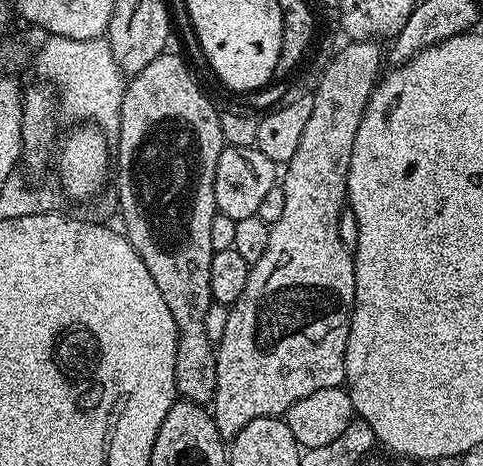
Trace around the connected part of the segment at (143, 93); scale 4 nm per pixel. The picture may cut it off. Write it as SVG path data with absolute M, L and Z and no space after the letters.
M166 51L160 53L143 71L128 78L123 103L121 104L121 128L115 134L115 179L117 175L117 205L121 208L121 217L125 220L123 232L128 237L131 247L147 263L147 271L151 271L151 279L155 279L155 285L163 295L163 301L167 303L167 309L177 323L177 391L186 401L194 401L197 405L208 406L215 395L217 386L217 351L215 341L209 338L209 329L205 326L205 316L209 313L209 308L214 308L215 302L211 295L211 259L214 255L213 244L211 243L211 223L218 213L216 203L215 183L217 175L217 163L226 144L223 139L223 131L219 127L221 113L213 106L213 101L201 90L199 82L193 78L193 73L189 70L189 65L177 53Z

